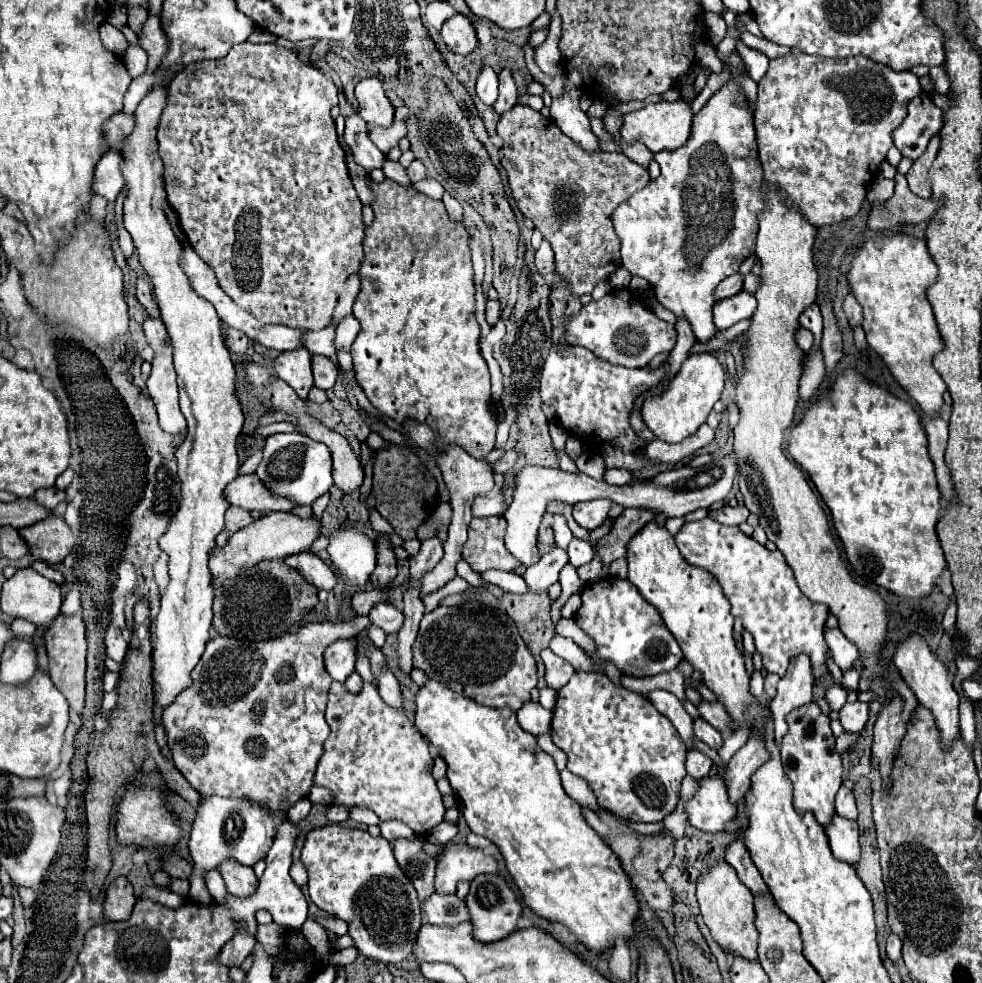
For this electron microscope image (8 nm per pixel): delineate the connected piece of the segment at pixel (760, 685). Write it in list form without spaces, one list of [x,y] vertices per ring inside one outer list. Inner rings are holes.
[[[754,671],[752,673],[752,681],[750,681],[750,691],[756,699],[762,699],[762,693],[764,693],[764,677],[760,671]]]

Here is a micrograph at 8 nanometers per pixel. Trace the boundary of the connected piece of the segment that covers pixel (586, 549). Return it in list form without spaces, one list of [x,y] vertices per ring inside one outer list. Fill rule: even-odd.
[[[576,537],[570,541],[570,545],[568,545],[566,551],[568,551],[570,563],[572,563],[574,567],[586,565],[586,563],[590,563],[592,557],[594,557],[594,549],[590,547],[590,543],[586,543],[586,541],[582,541],[582,539],[576,539]]]

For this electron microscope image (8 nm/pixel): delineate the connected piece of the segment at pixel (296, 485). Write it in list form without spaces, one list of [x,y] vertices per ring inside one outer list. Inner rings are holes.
[[[276,433],[264,441],[264,457],[254,471],[274,497],[284,497],[296,507],[310,507],[318,497],[330,491],[332,457],[324,443],[312,441],[300,433]]]

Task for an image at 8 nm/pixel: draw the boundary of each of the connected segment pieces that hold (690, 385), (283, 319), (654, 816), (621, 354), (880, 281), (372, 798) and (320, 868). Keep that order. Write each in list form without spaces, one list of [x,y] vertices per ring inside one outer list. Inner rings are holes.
[[[694,353],[682,363],[680,371],[670,381],[666,393],[644,401],[642,419],[648,425],[648,429],[656,435],[656,439],[662,439],[666,443],[682,441],[688,435],[696,433],[696,429],[706,421],[708,413],[712,411],[712,405],[720,399],[724,381],[726,381],[726,371],[712,353]]]
[[[244,41],[224,57],[216,61],[200,61],[188,65],[180,75],[176,75],[168,87],[168,107],[162,113],[158,127],[158,143],[160,155],[164,161],[166,175],[166,195],[168,203],[178,215],[178,223],[190,245],[198,251],[198,255],[208,263],[220,287],[248,313],[252,313],[262,323],[286,325],[294,329],[324,329],[332,321],[334,307],[338,303],[340,293],[344,291],[344,283],[352,273],[358,273],[362,263],[362,239],[364,239],[364,221],[362,221],[362,203],[348,175],[348,167],[344,161],[344,151],[336,137],[336,125],[330,115],[330,109],[338,105],[338,87],[326,79],[316,67],[304,63],[298,53],[292,49],[280,47],[276,43],[250,43]]]
[[[574,673],[558,691],[550,735],[554,745],[568,755],[568,771],[586,779],[602,809],[636,823],[658,823],[676,809],[682,779],[686,777],[686,745],[674,725],[646,697],[616,687],[606,675]]]
[[[614,289],[602,299],[590,301],[578,315],[566,321],[564,329],[568,345],[580,345],[598,359],[624,367],[644,367],[654,355],[672,351],[676,345],[674,325],[658,319],[630,289]]]
[[[908,235],[870,239],[854,257],[848,273],[852,293],[864,309],[862,327],[868,345],[884,359],[900,387],[908,391],[928,417],[938,417],[944,405],[944,381],[932,365],[934,355],[944,351],[944,341],[932,305],[926,299],[926,291],[936,283],[936,277],[938,265],[926,241]]]
[[[364,681],[364,687],[358,695],[352,695],[344,685],[332,685],[328,693],[326,721],[332,733],[326,739],[324,755],[320,757],[314,785],[320,785],[320,787],[324,785],[326,789],[332,791],[332,805],[344,805],[348,809],[368,807],[380,819],[404,821],[420,837],[428,835],[430,829],[434,829],[444,819],[446,809],[442,805],[442,795],[432,777],[434,759],[432,759],[430,745],[422,737],[422,733],[416,729],[416,725],[408,721],[408,717],[402,711],[382,701],[376,685]]]
[[[324,825],[308,831],[302,847],[302,863],[308,871],[308,893],[310,899],[324,909],[348,923],[354,947],[368,959],[382,963],[402,963],[410,953],[420,929],[420,901],[410,879],[398,867],[392,845],[384,837],[372,837],[368,831],[350,829],[344,825]]]

